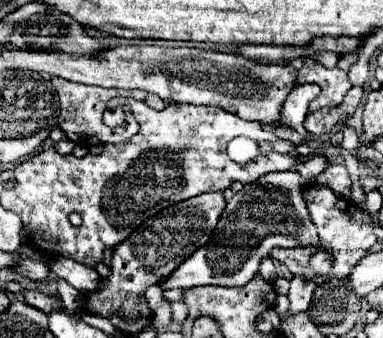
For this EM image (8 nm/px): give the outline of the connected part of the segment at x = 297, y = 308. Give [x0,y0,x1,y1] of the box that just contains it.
[288,277,314,315]

